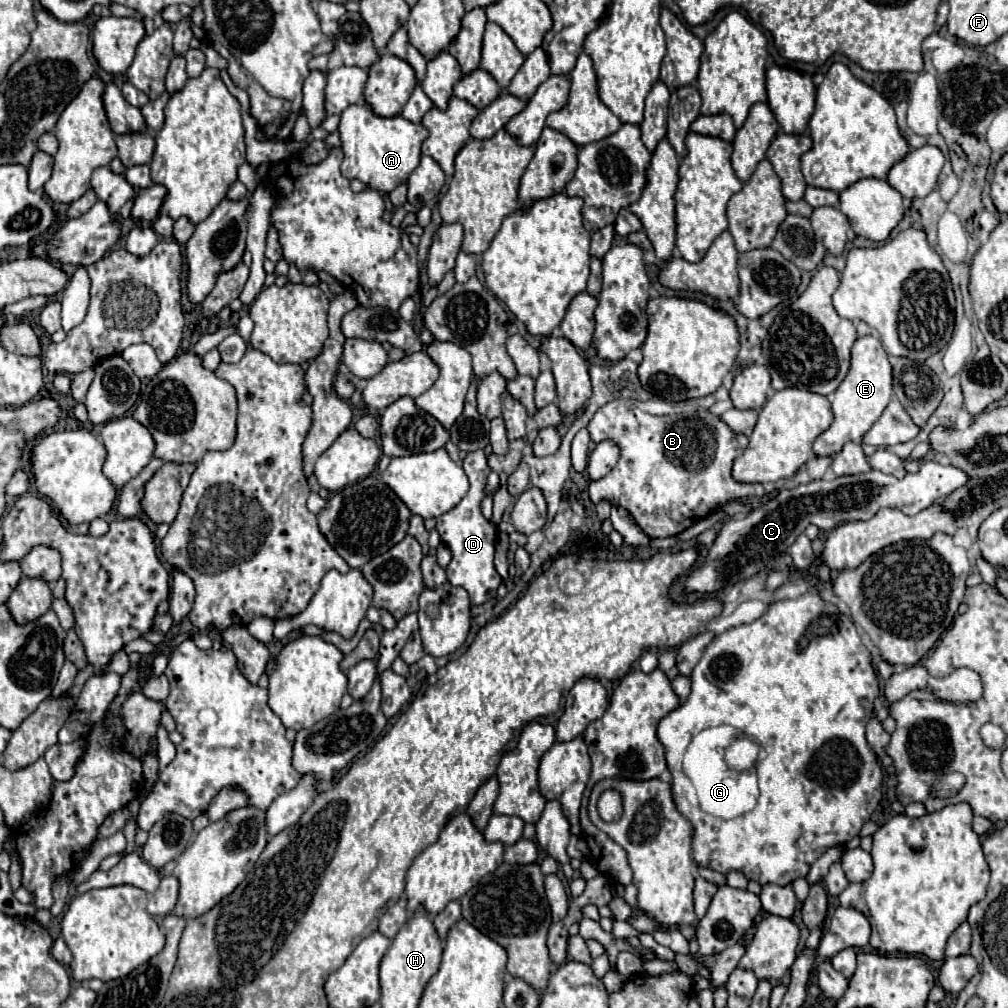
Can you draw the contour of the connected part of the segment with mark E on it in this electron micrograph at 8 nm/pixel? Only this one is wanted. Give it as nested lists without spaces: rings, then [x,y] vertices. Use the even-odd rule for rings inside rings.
[[[875,335],[859,337],[851,349],[851,369],[847,377],[837,387],[837,391],[829,395],[833,423],[815,439],[813,451],[817,455],[835,455],[847,441],[859,441],[883,413],[883,409],[891,401],[891,395],[891,363],[881,341]]]

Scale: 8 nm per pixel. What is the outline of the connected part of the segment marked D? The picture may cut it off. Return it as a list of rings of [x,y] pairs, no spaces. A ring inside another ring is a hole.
[[[477,449],[467,453],[467,457],[463,459],[463,469],[469,477],[469,491],[463,497],[463,501],[459,501],[459,505],[455,505],[451,511],[443,513],[437,519],[437,531],[441,535],[441,541],[451,549],[451,563],[447,567],[447,579],[453,585],[459,585],[463,589],[467,589],[469,597],[471,597],[471,605],[481,605],[487,599],[495,597],[495,591],[501,583],[499,573],[495,571],[493,565],[493,555],[495,555],[495,539],[497,539],[497,527],[495,523],[487,521],[481,513],[481,501],[485,497],[483,487],[487,481],[487,475],[491,473],[491,467],[487,465],[487,455]]]

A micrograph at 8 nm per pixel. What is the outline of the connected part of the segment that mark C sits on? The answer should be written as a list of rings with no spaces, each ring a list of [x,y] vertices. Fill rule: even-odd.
[[[923,461],[917,473],[907,473],[903,479],[893,475],[885,475],[881,471],[867,471],[863,475],[847,475],[831,481],[819,479],[805,485],[797,485],[795,489],[781,489],[773,499],[767,499],[757,509],[753,509],[747,517],[729,519],[717,531],[713,545],[709,547],[709,555],[705,561],[689,571],[683,581],[683,591],[687,595],[719,595],[727,585],[737,585],[761,571],[767,575],[775,567],[783,567],[783,553],[793,545],[797,535],[801,535],[809,523],[817,525],[823,531],[837,527],[847,521],[863,521],[871,519],[879,509],[893,507],[913,517],[919,511],[927,509],[931,503],[951,495],[957,487],[965,485],[967,475],[953,467],[943,465],[939,461]]]

